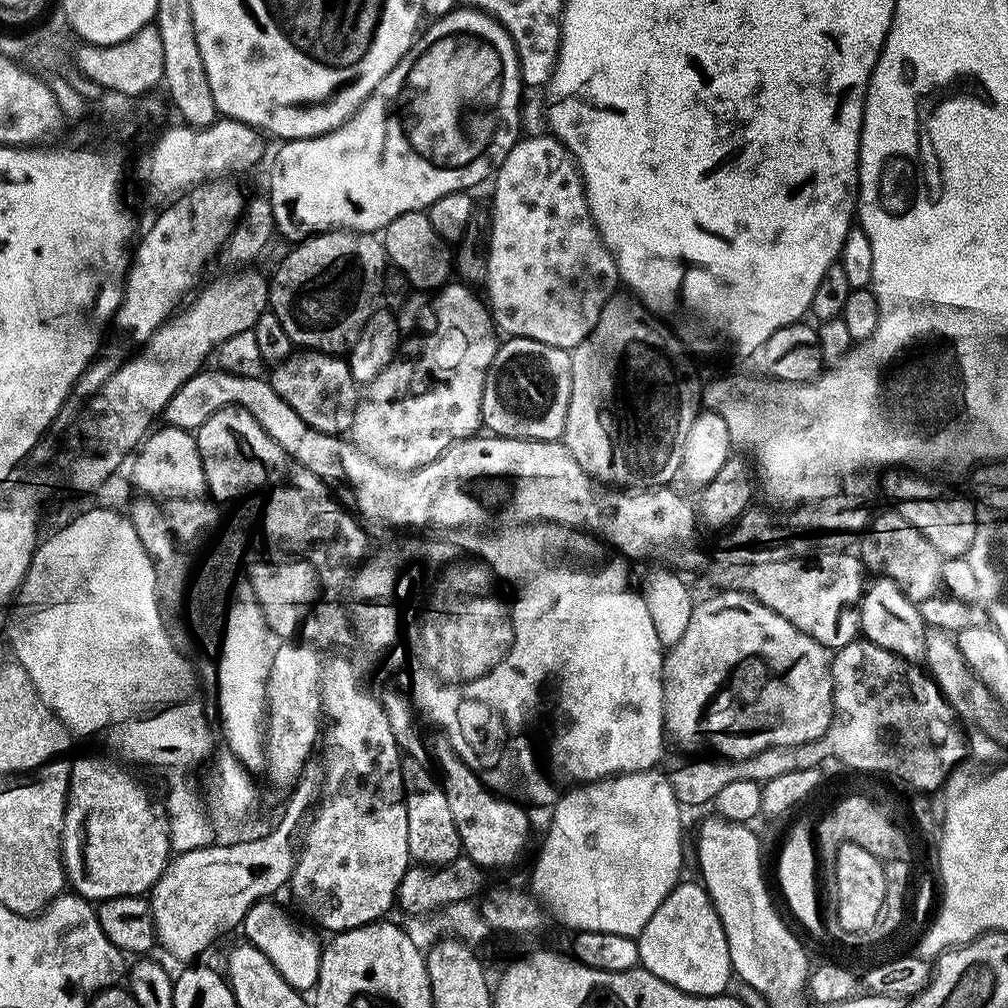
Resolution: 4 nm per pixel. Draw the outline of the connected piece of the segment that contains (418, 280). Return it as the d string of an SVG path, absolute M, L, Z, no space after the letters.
M427 211L398 214L394 222L382 229L382 243L385 257L390 261L391 267L401 274L409 285L439 290L449 283L451 276L448 275L454 272L454 256L451 251L448 253L449 241L443 240L438 230L430 226Z

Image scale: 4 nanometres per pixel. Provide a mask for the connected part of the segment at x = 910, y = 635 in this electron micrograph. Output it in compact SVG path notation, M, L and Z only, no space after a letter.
M883 578L873 579L865 589L860 604L860 627L863 639L871 644L890 650L903 660L920 662L928 651L930 628L924 623L917 601L911 600L894 581Z

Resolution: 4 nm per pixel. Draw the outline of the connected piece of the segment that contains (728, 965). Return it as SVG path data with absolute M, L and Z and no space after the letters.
M677 883L662 902L662 906L658 906L658 910L654 910L650 922L646 922L646 926L640 931L638 937L640 964L647 972L653 972L655 976L683 992L689 992L695 996L718 996L727 993L729 991L728 983L734 980L734 973L724 927L703 883L684 883Z

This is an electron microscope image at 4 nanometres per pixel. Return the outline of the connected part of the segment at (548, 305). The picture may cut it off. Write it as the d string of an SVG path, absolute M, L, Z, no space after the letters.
M545 134L545 136L528 136L525 140L517 139L513 143L512 147L507 149L503 153L504 161L499 161L498 167L494 172L494 180L496 176L496 189L492 192L492 200L490 200L490 207L492 210L492 224L491 229L486 236L486 247L488 246L488 261L487 258L483 261L482 264L482 277L484 276L484 288L488 291L488 296L486 295L486 304L490 309L490 315L499 331L503 333L505 337L511 338L513 336L521 336L522 338L530 338L531 340L537 340L538 342L546 342L546 346L558 346L559 348L574 349L578 347L581 342L584 341L590 334L590 330L594 330L594 326L598 322L598 314L602 314L602 306L608 300L609 295L615 293L618 288L618 273L616 271L616 263L614 258L610 253L608 253L608 248L600 240L600 232L597 230L596 225L592 222L592 215L590 214L590 206L588 205L588 199L584 193L584 179L580 177L580 169L576 166L576 160L568 153L567 146L555 136L551 134Z

